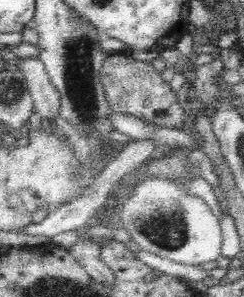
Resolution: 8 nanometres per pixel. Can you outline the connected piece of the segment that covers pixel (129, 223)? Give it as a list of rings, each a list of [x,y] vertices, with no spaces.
[[[166,180],[142,181],[135,193],[119,206],[118,219],[143,250],[199,268],[222,256],[222,226],[202,198],[190,195],[184,185]]]

